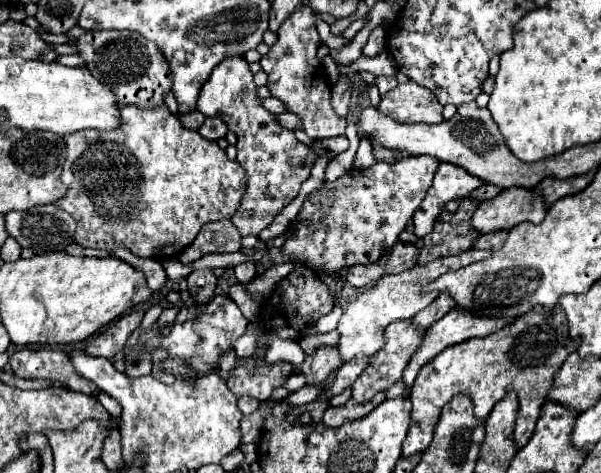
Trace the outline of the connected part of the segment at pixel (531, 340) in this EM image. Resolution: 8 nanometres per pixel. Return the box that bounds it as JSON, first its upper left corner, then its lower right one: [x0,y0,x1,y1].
[403,305,579,457]

